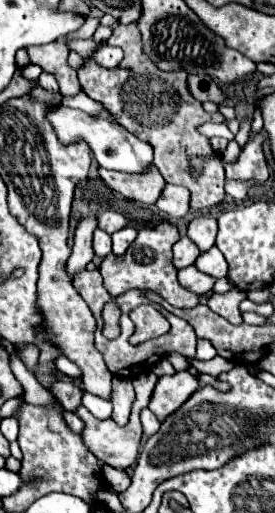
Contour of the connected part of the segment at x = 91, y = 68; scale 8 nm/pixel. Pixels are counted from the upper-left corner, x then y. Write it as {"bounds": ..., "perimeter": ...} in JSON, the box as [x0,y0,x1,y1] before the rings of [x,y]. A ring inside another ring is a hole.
{"bounds":[67,24,225,210],"perimeter":[[[117,24],[111,38],[107,40],[109,46],[119,46],[125,52],[125,58],[115,70],[105,70],[97,62],[91,62],[91,54],[99,48],[99,44],[93,38],[87,40],[67,40],[69,50],[79,52],[87,62],[77,70],[79,72],[79,84],[83,92],[103,104],[103,108],[115,116],[115,120],[139,136],[141,140],[147,140],[155,150],[155,166],[169,184],[181,184],[191,192],[189,206],[193,210],[199,208],[211,208],[219,204],[225,198],[225,170],[219,158],[215,158],[215,150],[209,144],[209,138],[199,134],[199,126],[205,122],[225,122],[225,116],[219,112],[205,112],[201,102],[191,96],[187,90],[187,72],[161,72],[151,58],[143,52],[141,34],[135,24]],[[195,156],[205,158],[205,168],[199,176],[191,176],[191,164],[189,160]]]}

